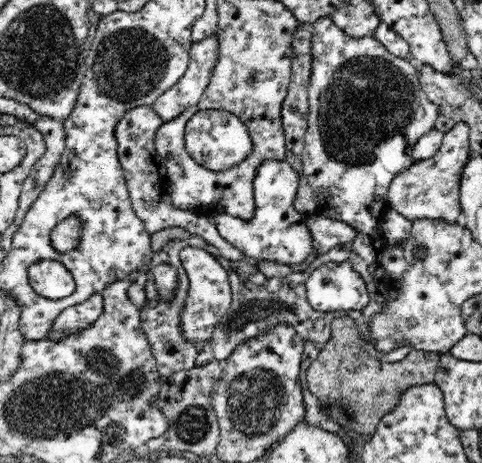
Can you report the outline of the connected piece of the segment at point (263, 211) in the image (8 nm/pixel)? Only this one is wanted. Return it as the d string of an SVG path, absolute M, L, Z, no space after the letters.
M263 160L257 168L253 191L255 211L252 218L244 219L230 215L212 217L218 232L224 240L235 246L244 256L258 261L272 261L280 264L301 264L314 257L310 231L305 215L300 214L293 204L298 188L298 173L286 160Z

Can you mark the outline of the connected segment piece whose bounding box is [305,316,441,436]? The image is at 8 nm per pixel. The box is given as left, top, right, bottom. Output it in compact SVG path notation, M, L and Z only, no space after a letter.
M349 316L336 318L331 324L329 342L319 350L317 359L306 372L307 388L318 397L320 406L333 421L336 421L342 430L371 436L374 434L379 420L390 412L398 403L401 392L411 386L434 383L436 370L439 368L440 353L426 352L412 349L402 360L396 362L382 362L372 357L363 346L362 338L357 331L357 324Z

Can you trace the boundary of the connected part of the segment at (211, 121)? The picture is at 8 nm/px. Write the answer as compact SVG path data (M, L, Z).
M201 110L186 123L185 149L200 166L208 170L226 170L252 154L252 139L248 127L235 114L225 110Z

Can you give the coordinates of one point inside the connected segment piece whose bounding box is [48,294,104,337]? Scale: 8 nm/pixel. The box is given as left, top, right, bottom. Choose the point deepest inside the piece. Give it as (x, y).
(80, 316)

